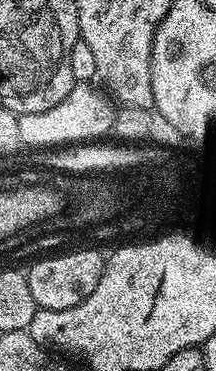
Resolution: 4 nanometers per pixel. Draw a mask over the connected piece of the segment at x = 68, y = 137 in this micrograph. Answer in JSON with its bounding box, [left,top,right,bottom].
[20,83,112,149]

